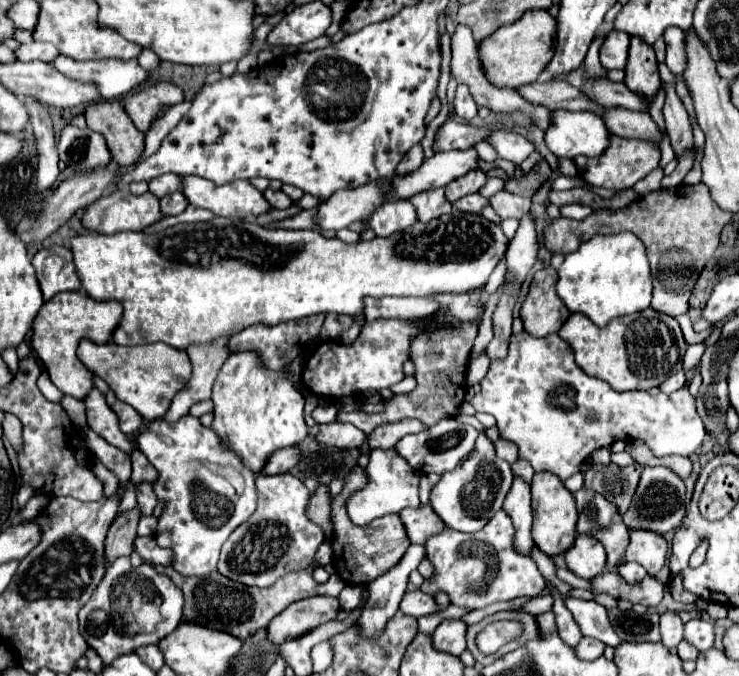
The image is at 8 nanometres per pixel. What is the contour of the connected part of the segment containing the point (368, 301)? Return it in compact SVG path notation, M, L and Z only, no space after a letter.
M365 297L363 309L367 321L379 317L425 317L437 311L437 303L429 297Z

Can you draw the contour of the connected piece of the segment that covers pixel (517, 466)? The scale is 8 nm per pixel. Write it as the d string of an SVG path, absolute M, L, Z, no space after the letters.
M525 459L515 461L511 467L513 467L513 473L515 473L515 475L519 475L519 477L523 477L527 483L531 481L531 477L533 477L533 473L535 473L535 471L533 471L533 467L531 467L531 463L529 463L529 461L525 461Z

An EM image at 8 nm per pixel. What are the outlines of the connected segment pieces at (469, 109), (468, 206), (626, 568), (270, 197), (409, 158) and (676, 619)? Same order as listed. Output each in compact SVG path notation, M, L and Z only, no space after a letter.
M459 85L457 87L457 95L455 95L455 115L459 119L471 121L473 117L477 117L477 105L471 99L471 93L467 91L467 85Z
M475 193L475 195L467 195L467 197L459 199L459 203L455 203L457 209L467 211L467 213L481 213L483 207L487 207L487 205L489 205L489 199L483 197L483 195L479 195L479 193Z
M625 563L623 567L619 567L619 573L627 579L627 581L639 581L639 579L643 579L645 575L647 575L647 571L639 565L639 563Z
M267 189L267 191L263 191L263 195L271 203L271 207L275 207L275 209L287 209L287 207L293 205L293 201L283 191L271 191L271 189Z
M415 145L403 159L403 163L399 163L397 171L399 173L409 173L409 171L415 171L415 167L419 167L423 163L423 147L421 145Z
M663 613L661 615L661 643L669 649L675 649L683 639L683 621L677 613Z

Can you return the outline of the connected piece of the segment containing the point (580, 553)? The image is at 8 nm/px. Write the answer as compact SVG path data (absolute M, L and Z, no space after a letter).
M577 535L573 547L563 555L567 561L567 569L581 579L589 581L605 569L603 543L599 543L595 537Z

